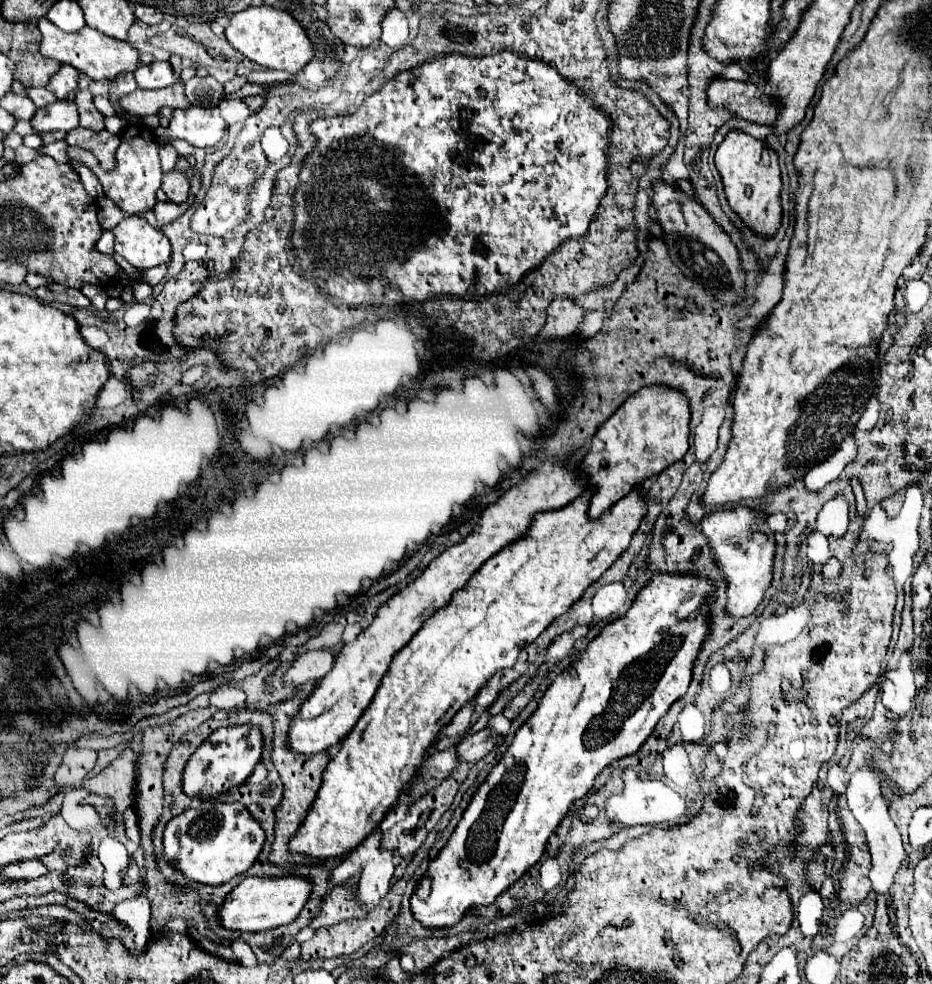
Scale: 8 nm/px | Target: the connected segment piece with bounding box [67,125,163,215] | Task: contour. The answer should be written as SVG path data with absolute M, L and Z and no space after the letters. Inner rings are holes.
M127 125L125 131L121 133L121 145L117 149L117 169L115 171L103 171L99 167L97 157L81 147L67 147L67 157L69 163L83 163L89 167L97 179L101 181L105 195L121 207L127 215L143 215L155 207L155 193L161 185L161 161L159 161L159 141L157 135L143 125Z

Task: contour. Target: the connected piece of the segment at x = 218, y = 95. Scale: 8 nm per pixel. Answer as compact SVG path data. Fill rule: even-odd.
M193 77L185 83L185 95L191 105L219 105L225 97L223 85L213 77Z

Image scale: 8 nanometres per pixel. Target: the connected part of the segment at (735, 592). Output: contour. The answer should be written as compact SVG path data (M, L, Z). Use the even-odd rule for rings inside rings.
M737 505L735 509L717 509L703 517L701 529L711 543L717 565L727 577L729 615L749 617L763 601L763 595L773 581L773 561L775 561L777 541L775 541L775 533L767 525L765 513L747 505Z

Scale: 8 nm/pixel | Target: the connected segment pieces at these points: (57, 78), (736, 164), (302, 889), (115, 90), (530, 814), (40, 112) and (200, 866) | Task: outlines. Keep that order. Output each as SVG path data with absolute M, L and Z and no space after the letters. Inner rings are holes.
M61 65L61 69L49 79L47 89L57 99L65 99L71 91L77 89L77 79L79 79L79 71L77 69L73 69L71 65Z
M731 131L715 153L715 165L721 175L729 207L753 233L773 237L781 225L781 177L775 151L743 131Z
M283 875L283 877L245 877L225 899L219 909L221 925L235 931L263 931L291 923L313 891L311 877Z
M125 73L125 75L117 77L115 81L111 81L111 91L109 91L109 95L111 95L111 103L113 103L113 107L115 107L117 113L121 113L121 109L119 109L119 105L117 105L117 99L119 99L123 93L129 93L129 91L133 91L133 89L137 89L133 73Z
M655 573L637 593L627 613L603 627L587 645L585 653L571 661L571 665L553 679L539 699L535 713L517 729L501 761L475 791L447 845L437 859L431 861L427 871L427 879L431 881L429 895L425 899L419 899L417 895L411 897L411 909L423 925L451 927L467 909L493 903L497 895L509 889L541 859L549 835L557 829L569 811L569 805L587 795L595 777L619 757L639 751L645 739L653 733L657 721L689 689L693 661L709 637L707 595L711 589L713 581L705 577Z
M55 101L43 109L37 109L31 123L39 133L71 131L79 125L77 105L73 105L73 101Z
M207 799L197 807L185 809L185 813L173 817L165 827L165 857L175 863L179 871L191 883L223 885L235 875L245 873L257 861L265 843L265 831L241 803L227 803Z

